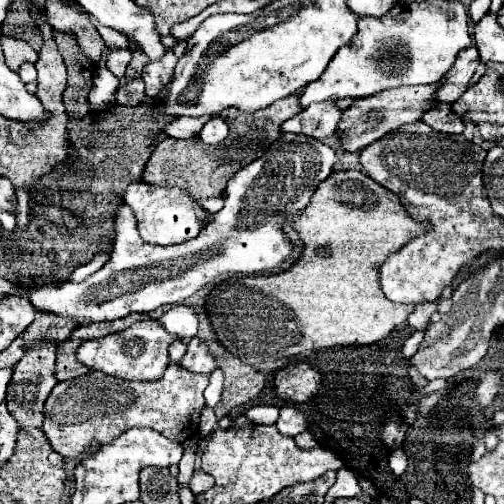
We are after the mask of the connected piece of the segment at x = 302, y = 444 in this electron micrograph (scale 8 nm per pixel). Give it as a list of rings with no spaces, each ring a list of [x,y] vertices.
[[[307,430],[295,437],[296,445],[301,449],[312,449],[318,445],[317,440]]]

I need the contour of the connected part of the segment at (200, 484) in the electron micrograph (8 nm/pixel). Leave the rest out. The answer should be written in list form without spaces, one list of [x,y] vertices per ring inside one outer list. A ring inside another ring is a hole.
[[[194,472],[192,480],[190,480],[190,490],[198,496],[206,490],[210,490],[214,486],[214,478],[210,474],[202,474],[202,472]]]

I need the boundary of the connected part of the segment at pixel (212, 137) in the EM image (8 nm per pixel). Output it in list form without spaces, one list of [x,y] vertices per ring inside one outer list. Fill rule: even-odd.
[[[214,116],[210,122],[204,124],[204,128],[198,134],[206,144],[222,144],[228,138],[228,126],[222,118]]]

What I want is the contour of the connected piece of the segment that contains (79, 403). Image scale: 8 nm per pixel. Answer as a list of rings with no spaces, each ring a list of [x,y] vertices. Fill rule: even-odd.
[[[168,364],[166,374],[154,382],[128,382],[90,370],[86,376],[58,382],[44,404],[44,434],[52,448],[66,456],[82,456],[86,450],[114,442],[130,428],[152,428],[162,436],[182,444],[198,434],[200,414],[204,410],[206,374],[190,372],[178,364]]]

